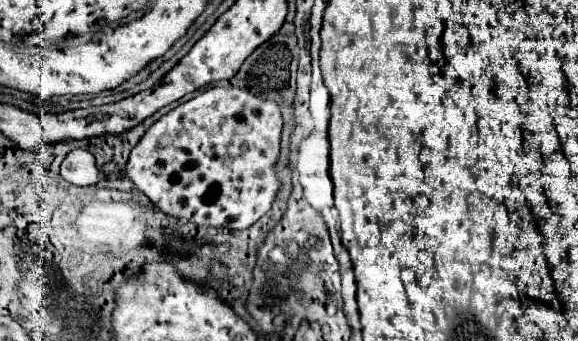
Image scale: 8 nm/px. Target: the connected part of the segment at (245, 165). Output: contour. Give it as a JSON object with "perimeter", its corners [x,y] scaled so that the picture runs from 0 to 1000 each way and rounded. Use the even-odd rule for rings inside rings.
{"perimeter":[[[374,252],[311,305],[260,370],[239,428],[232,428],[232,452],[225,452],[211,493],[211,516],[225,522],[291,633],[343,663],[422,674],[471,610],[471,592],[488,557],[488,534],[474,499],[484,457],[488,364],[488,328],[478,299],[453,293],[415,258]]]}

